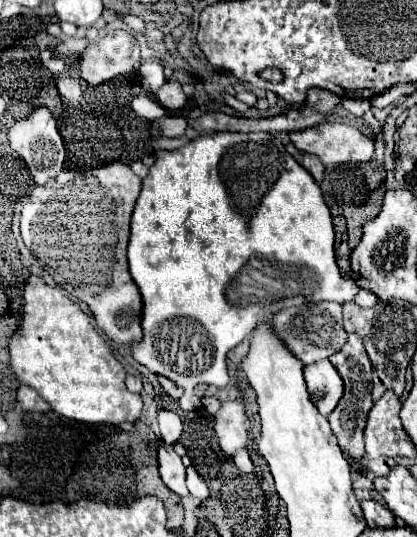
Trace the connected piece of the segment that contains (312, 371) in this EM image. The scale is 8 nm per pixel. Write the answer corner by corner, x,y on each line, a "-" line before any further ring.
326,359
326,361
306,365
304,379
306,379
306,387
312,403
324,417
328,417
344,393
344,385
342,385
342,379
338,377
338,371

